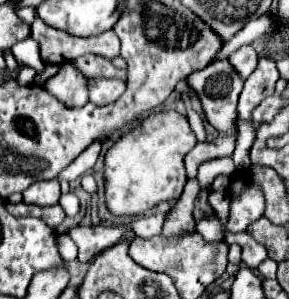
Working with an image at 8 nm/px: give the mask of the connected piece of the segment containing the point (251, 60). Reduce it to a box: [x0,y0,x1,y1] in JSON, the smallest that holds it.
[230,45,258,81]

